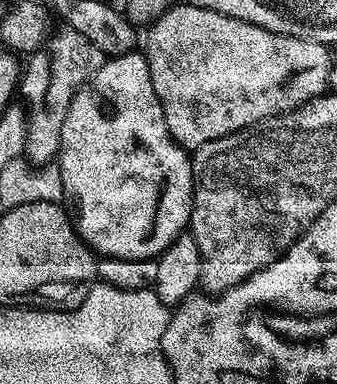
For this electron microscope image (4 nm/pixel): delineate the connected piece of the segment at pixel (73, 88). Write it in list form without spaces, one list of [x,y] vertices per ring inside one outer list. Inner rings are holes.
[[[71,27],[62,28],[52,40],[50,37],[45,44],[47,85],[43,88],[43,101],[31,113],[28,111],[25,116],[22,155],[35,166],[50,165],[58,157],[59,147],[63,141],[61,130],[65,126],[69,106],[79,93],[79,89],[84,87],[98,68],[105,63],[104,52],[89,42],[88,38]]]

